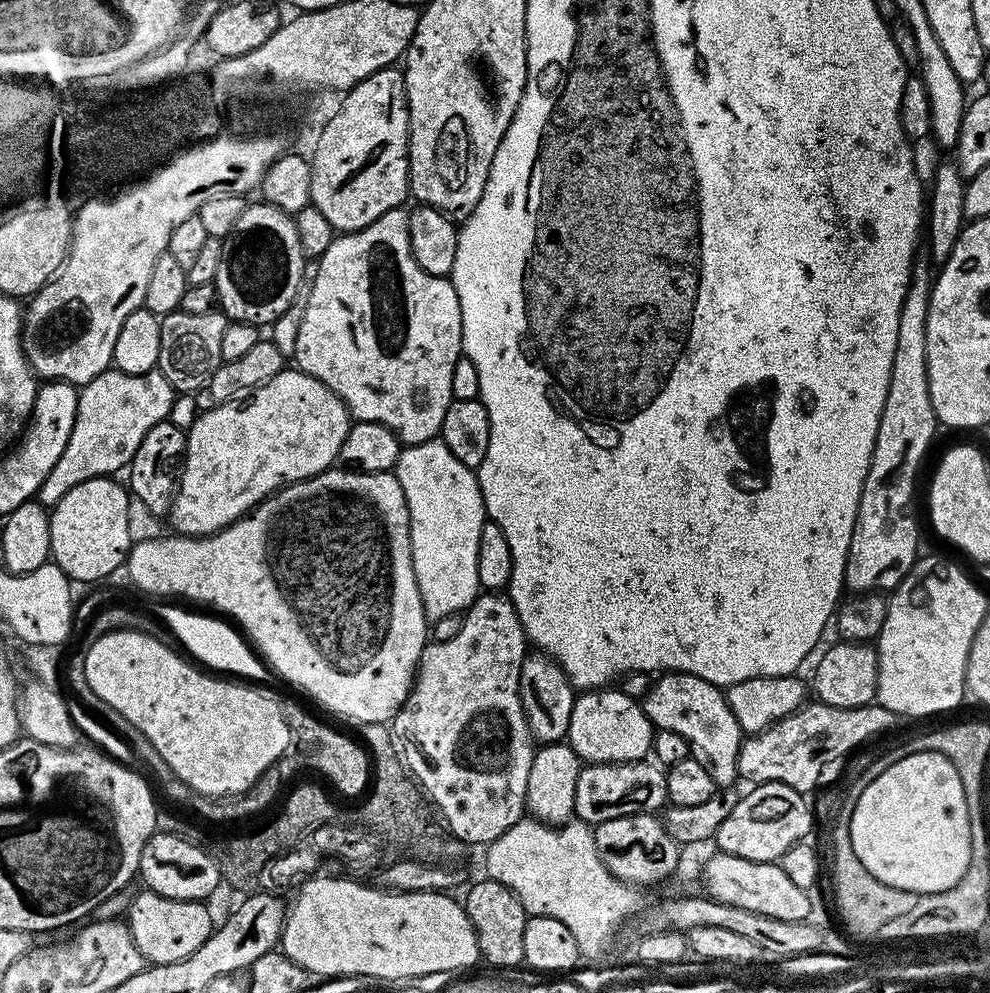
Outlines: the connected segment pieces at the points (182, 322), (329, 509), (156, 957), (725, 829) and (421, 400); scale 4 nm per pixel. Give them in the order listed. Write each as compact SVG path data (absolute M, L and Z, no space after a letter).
M177 310L160 317L162 342L158 345L156 368L170 382L173 393L195 394L210 382L214 370L222 362L222 333L230 323L227 316L219 310L206 314L186 314Z
M333 466L326 472L311 476L308 480L300 480L297 484L285 484L273 496L266 497L247 516L241 516L230 527L212 536L171 535L165 540L137 539L128 549L126 573L128 572L129 578L142 591L153 592L156 596L185 596L188 600L197 600L200 604L209 604L210 607L225 612L225 614L220 613L225 617L233 616L228 618L239 625L243 635L251 641L255 651L267 661L275 675L277 672L282 679L297 684L306 695L313 696L322 707L329 708L330 711L337 712L348 720L354 720L357 725L388 724L397 710L404 705L409 692L412 691L420 655L425 644L430 640L430 621L428 615L424 613L420 583L414 574L414 562L410 550L410 514L406 506L406 494L402 494L402 486L395 474L357 472L344 466Z
M143 890L126 915L128 933L149 965L185 960L213 934L214 923L208 906L199 900L171 900L156 892Z
M770 782L749 787L745 796L736 801L730 818L722 822L714 837L715 847L726 854L741 856L747 860L757 860L763 864L779 861L784 855L805 839L812 828L813 809L807 804L805 793L785 784Z
M403 207L382 214L370 226L357 232L346 232L337 235L336 241L322 254L315 265L316 277L312 280L312 289L308 292L308 300L303 301L304 313L302 326L298 326L298 346L294 357L295 367L299 371L313 376L344 403L348 415L353 421L378 422L390 428L400 440L401 445L427 444L440 435L442 418L446 418L446 410L450 406L452 391L450 390L450 374L454 374L454 362L462 355L462 306L458 302L456 287L446 276L431 276L414 262L414 254L410 250L410 230L408 229L408 212Z

